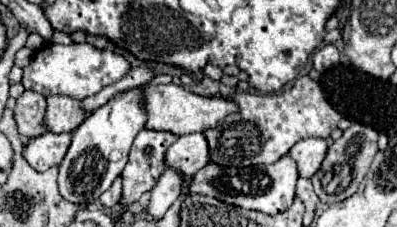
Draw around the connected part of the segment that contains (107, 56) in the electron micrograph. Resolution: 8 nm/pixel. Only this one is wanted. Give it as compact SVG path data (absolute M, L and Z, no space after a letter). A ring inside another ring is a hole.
M48 44L42 50L38 50L32 62L24 68L22 84L26 90L34 90L42 96L62 94L62 96L72 96L82 100L86 96L94 96L104 86L114 84L128 70L130 70L128 62L110 50L96 50L90 44L70 44L70 46Z

